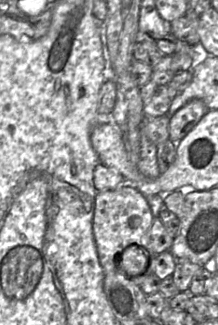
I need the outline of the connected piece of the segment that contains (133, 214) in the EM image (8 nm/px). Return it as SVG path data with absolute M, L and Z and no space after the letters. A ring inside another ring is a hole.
M123 184L116 189L97 192L94 199L92 229L99 263L104 274L119 273L128 276L122 267L122 253L130 245L140 246L149 259L146 271L130 277L131 282L139 286L145 278L154 274L154 253L150 247L150 229L154 220L146 196L130 184Z

